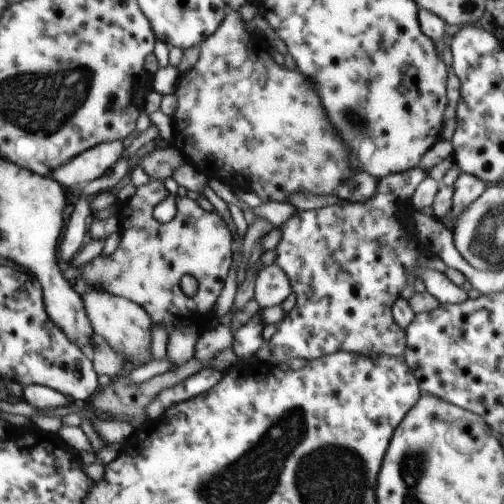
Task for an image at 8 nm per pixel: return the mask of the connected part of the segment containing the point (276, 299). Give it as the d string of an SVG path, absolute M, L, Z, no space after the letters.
M273 263L259 271L256 278L254 299L261 308L281 305L290 294L292 288L284 270Z

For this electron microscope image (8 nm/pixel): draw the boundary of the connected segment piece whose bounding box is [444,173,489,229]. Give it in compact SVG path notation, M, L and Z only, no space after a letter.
M460 173L460 176L453 182L453 198L451 216L445 219L448 227L454 228L454 222L458 220L458 215L462 214L470 204L474 204L482 193L489 187L489 184L482 182L480 178L471 174Z

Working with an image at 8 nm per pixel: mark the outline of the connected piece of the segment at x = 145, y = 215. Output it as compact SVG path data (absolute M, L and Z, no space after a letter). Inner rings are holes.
M150 179L148 183L137 186L135 193L129 200L121 203L116 214L120 220L121 242L118 248L103 262L90 261L84 264L84 282L91 288L104 290L108 294L120 296L135 302L144 308L154 325L164 328L168 335L179 323L190 321L204 328L204 322L209 323L215 316L214 306L221 294L224 281L228 278L232 266L232 250L234 246L234 232L228 228L224 219L215 212L202 209L192 195L177 198L177 213L167 223L160 223L154 218L154 207L168 198L170 192L159 179ZM190 274L198 282L195 296L188 297L180 287L180 278Z

